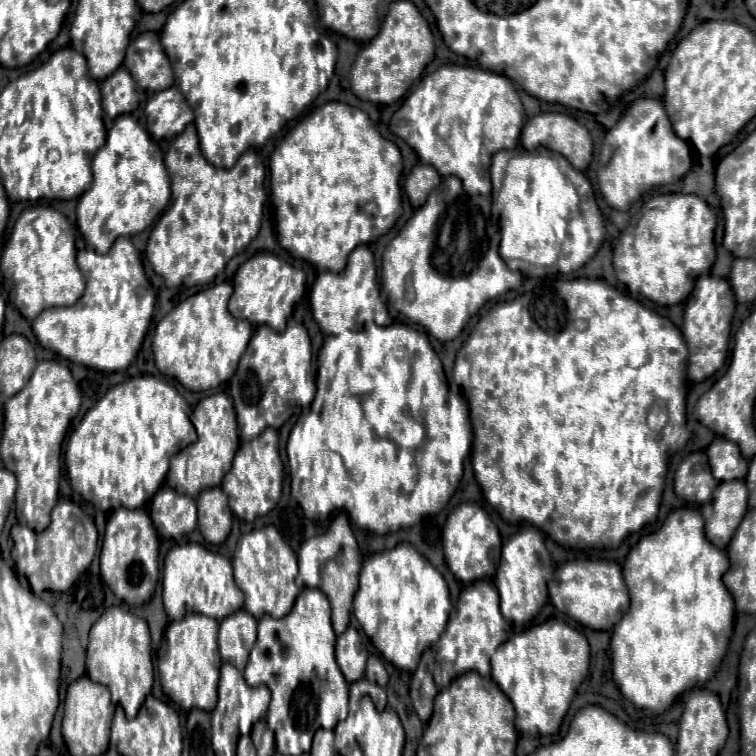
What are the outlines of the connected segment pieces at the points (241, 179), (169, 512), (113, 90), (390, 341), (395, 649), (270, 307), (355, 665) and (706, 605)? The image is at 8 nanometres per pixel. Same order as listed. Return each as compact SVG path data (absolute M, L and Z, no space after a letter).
M188 124L172 142L164 164L172 180L172 204L148 238L146 256L168 288L210 284L228 260L242 252L260 230L266 200L264 164L254 150L248 150L232 168L214 168L200 152L194 124Z
M162 488L150 504L150 518L162 538L180 540L197 526L196 500Z
M120 66L116 74L108 76L102 84L102 108L110 118L116 118L120 114L130 114L138 108L138 96L136 96L136 86L134 78Z
M376 272L376 284L378 284L378 288L376 288L376 292L378 292L378 302L376 302L376 308L374 308L374 312L372 312L372 314L370 314L370 312L366 312L366 310L364 310L364 312L362 312L362 318L360 318L360 319L361 319L361 320L362 320L362 319L363 319L363 321L364 321L364 323L365 323L365 324L366 324L366 322L367 322L367 319L374 319L374 322L375 322L375 323L376 323L376 324L377 324L377 325L379 325L379 326L378 326L378 332L376 332L376 330L374 330L374 324L372 324L372 326L366 326L366 328L365 328L365 324L364 324L364 325L363 325L363 326L361 326L361 327L363 327L363 328L360 328L360 329L358 329L358 328L356 328L356 327L357 327L357 323L359 323L359 325L361 325L361 324L360 324L360 320L358 320L358 322L356 322L356 326L352 326L352 328L348 328L348 330L342 330L342 332L340 332L340 334L328 334L328 335L327 335L327 336L326 336L326 337L325 337L325 340L324 340L324 344L322 344L322 348L320 348L320 354L318 354L318 378L316 378L316 398L314 398L314 402L312 402L312 408L310 408L310 412L306 412L306 414L302 414L302 416L300 416L300 418L298 418L298 424L294 424L294 428L292 428L292 432L290 432L290 438L288 438L288 444L286 444L286 454L288 454L288 464L290 464L290 478L292 478L292 496L294 496L294 498L296 498L296 502L298 502L298 504L300 504L300 508L302 508L302 512L304 512L304 516L306 516L306 518L310 518L310 520L314 520L314 522L318 522L318 521L322 521L322 520L328 520L328 519L329 519L329 517L331 517L331 515L332 515L332 514L333 514L333 516L334 516L334 515L335 515L335 514L337 514L337 513L338 513L338 514L339 514L339 513L340 513L340 512L344 512L344 514L348 514L348 518L350 518L350 522L352 522L352 524L356 524L356 526L358 526L358 528L364 528L364 530L370 530L370 532L374 532L374 534L390 534L390 532L396 532L396 530L402 530L402 528L410 528L410 526L414 526L414 524L418 524L418 522L420 522L420 520L422 520L422 518L424 518L424 516L436 516L436 514L438 514L438 512L440 512L440 510L442 510L442 508L444 508L444 506L446 506L446 504L448 504L448 500L450 500L450 498L452 498L452 494L454 494L454 490L456 490L456 486L458 486L458 482L460 482L460 484L459 484L459 487L458 487L458 488L460 488L460 486L462 486L462 482L464 482L464 472L466 472L466 470L463 470L463 464L464 464L464 466L472 466L472 462L470 462L470 463L465 463L465 462L464 462L464 460L465 460L465 459L466 459L466 457L467 457L467 456L469 456L469 455L470 455L470 454L471 454L471 450L472 450L472 424L471 424L471 422L470 422L470 416L468 416L468 402L466 402L466 400L464 400L464 398L462 398L462 396L456 396L456 394L454 394L454 392L450 392L450 394L448 394L448 382L446 382L446 376L444 376L444 370L442 370L442 362L440 362L440 358L438 358L438 354L436 354L436 352L434 352L434 348L432 348L432 344L430 344L430 340L428 340L428 334L426 334L426 332L422 332L422 330L416 330L416 328L412 328L412 326L408 326L408 324L403 324L403 323L398 323L398 322L394 322L394 323L392 323L392 324L390 324L390 323L391 323L391 318L390 318L390 316L389 316L389 313L388 313L388 310L387 310L387 307L386 307L386 304L385 304L385 302L384 302L384 301L383 301L383 300L382 300L382 299L381 299L381 296L380 296L380 285L379 285L379 282L378 282L378 280L377 280L377 272Z
M402 542L388 552L374 554L368 560L364 560L364 566L360 572L360 586L354 596L354 616L358 618L362 630L372 640L376 650L382 652L382 656L388 662L392 662L396 668L406 672L416 670L422 652L432 644L436 644L440 634L444 632L450 610L452 610L452 604L450 604L450 592L448 592L446 580L412 544Z
M256 254L250 260L246 260L234 280L234 294L230 298L228 310L234 318L238 320L248 320L254 326L268 324L278 332L286 330L286 322L294 310L294 306L300 302L304 296L304 284L306 284L306 274L300 268L294 268L292 264L280 260L274 254Z
M348 628L344 634L336 640L336 662L346 678L348 684L364 678L368 652L360 642L360 636L356 628Z
M696 508L674 510L660 530L644 536L632 548L632 554L628 552L624 582L630 590L630 612L614 626L610 650L614 684L638 710L662 714L684 690L704 684L714 676L726 654L734 626L734 598L722 582L728 566L728 556L706 540L704 518Z

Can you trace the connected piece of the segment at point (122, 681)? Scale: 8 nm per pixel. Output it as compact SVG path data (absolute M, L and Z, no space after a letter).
M112 606L108 608L98 622L92 626L90 630L90 644L88 644L88 658L86 658L86 674L92 682L100 682L104 686L110 688L112 692L112 702L120 704L126 712L128 718L134 718L144 702L144 698L152 692L154 680L154 666L152 656L150 656L150 632L148 632L148 624L146 620L130 614L128 610L120 608L120 606Z

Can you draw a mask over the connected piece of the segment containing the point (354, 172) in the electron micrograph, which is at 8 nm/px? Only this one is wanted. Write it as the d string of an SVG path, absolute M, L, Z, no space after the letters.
M326 102L324 106L316 108L312 114L308 114L282 142L280 146L272 152L270 156L270 190L272 190L272 204L276 208L276 230L278 230L278 242L282 248L286 248L294 258L300 258L300 260L306 260L310 262L312 266L316 266L316 270L324 272L340 272L344 270L346 266L346 260L348 260L348 254L360 246L360 244L368 244L368 242L374 242L376 238L380 238L382 234L386 234L394 224L396 220L400 218L402 214L402 190L400 190L400 176L402 176L402 156L400 156L400 150L394 142L386 140L378 130L376 126L372 124L370 116L360 110L360 108L354 108L350 104L344 104L344 102Z

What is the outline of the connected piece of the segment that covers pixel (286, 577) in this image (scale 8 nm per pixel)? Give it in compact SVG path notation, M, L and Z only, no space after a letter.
M264 526L260 530L252 530L238 540L238 548L232 558L234 566L234 580L238 588L244 592L244 608L260 620L262 616L282 618L292 610L298 588L294 584L294 578L298 574L296 566L296 554L292 548L284 542L280 532L274 526Z

